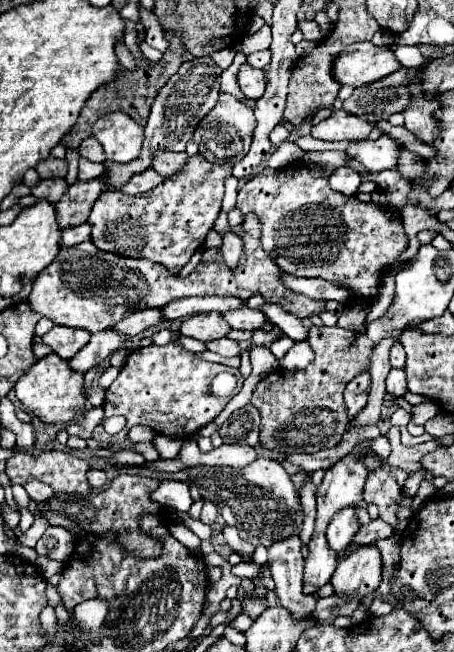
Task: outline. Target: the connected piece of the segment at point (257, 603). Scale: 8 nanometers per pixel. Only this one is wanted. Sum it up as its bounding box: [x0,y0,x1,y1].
[238,569,270,621]

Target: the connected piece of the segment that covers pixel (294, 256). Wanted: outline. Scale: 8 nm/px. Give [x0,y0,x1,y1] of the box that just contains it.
[236,163,408,301]

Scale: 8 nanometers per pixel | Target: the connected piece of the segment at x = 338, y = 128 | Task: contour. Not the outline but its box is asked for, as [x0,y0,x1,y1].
[312,109,372,141]

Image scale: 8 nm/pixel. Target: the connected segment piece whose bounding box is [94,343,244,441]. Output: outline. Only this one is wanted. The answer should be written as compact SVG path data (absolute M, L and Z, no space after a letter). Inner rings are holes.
M168 343L164 347L160 345L148 345L138 351L132 351L120 369L120 375L116 381L106 389L106 399L104 399L104 419L112 415L122 415L126 417L126 427L118 435L108 435L102 425L94 429L94 439L96 441L120 441L128 435L128 431L134 425L146 425L152 431L172 437L172 439L188 439L194 437L204 425L214 421L214 417L226 407L230 401L228 397L216 397L210 391L212 379L218 373L232 373L238 381L236 389L242 387L242 375L238 369L220 365L220 363L210 363L202 361L200 357L192 355L178 343Z

